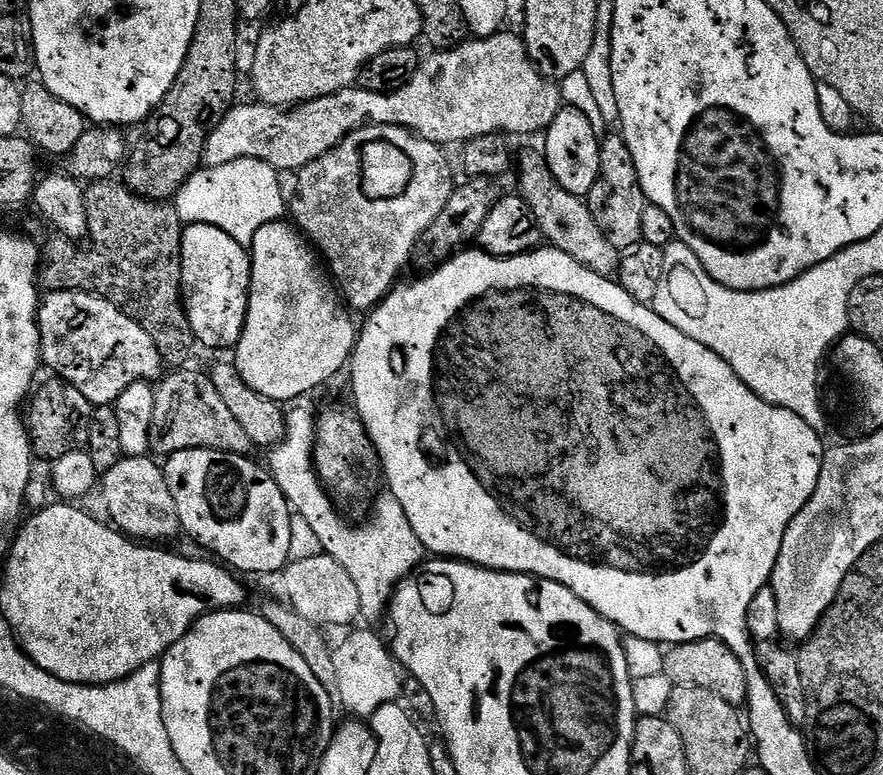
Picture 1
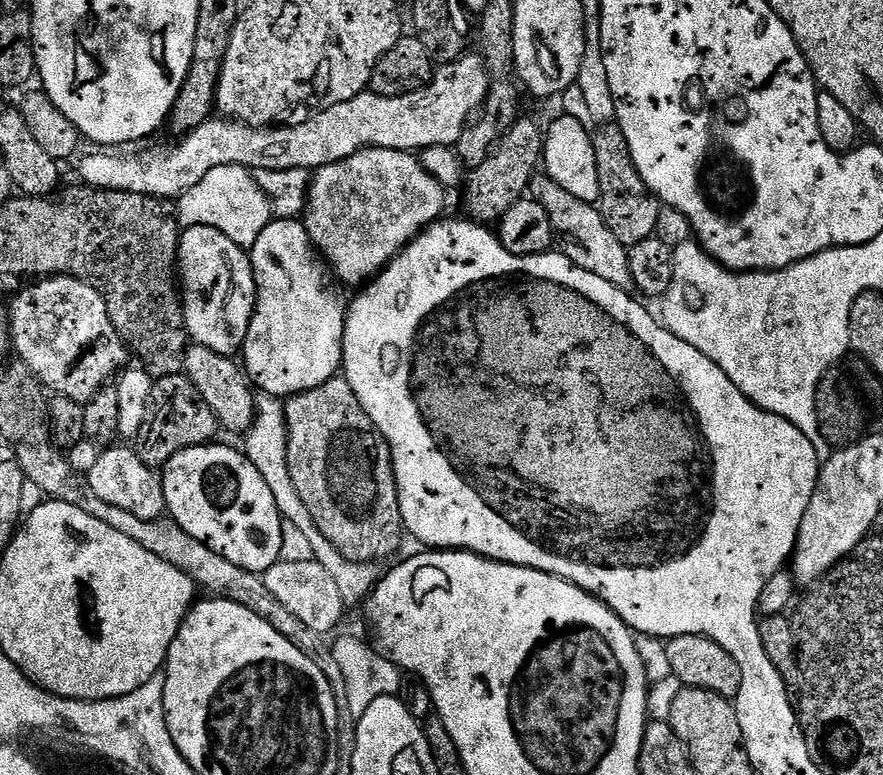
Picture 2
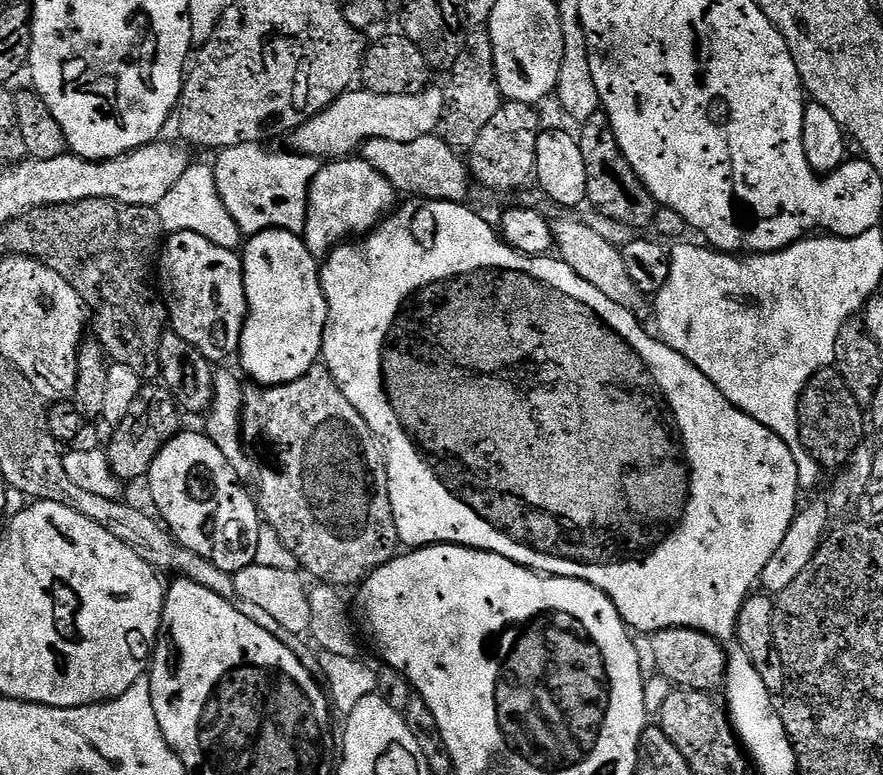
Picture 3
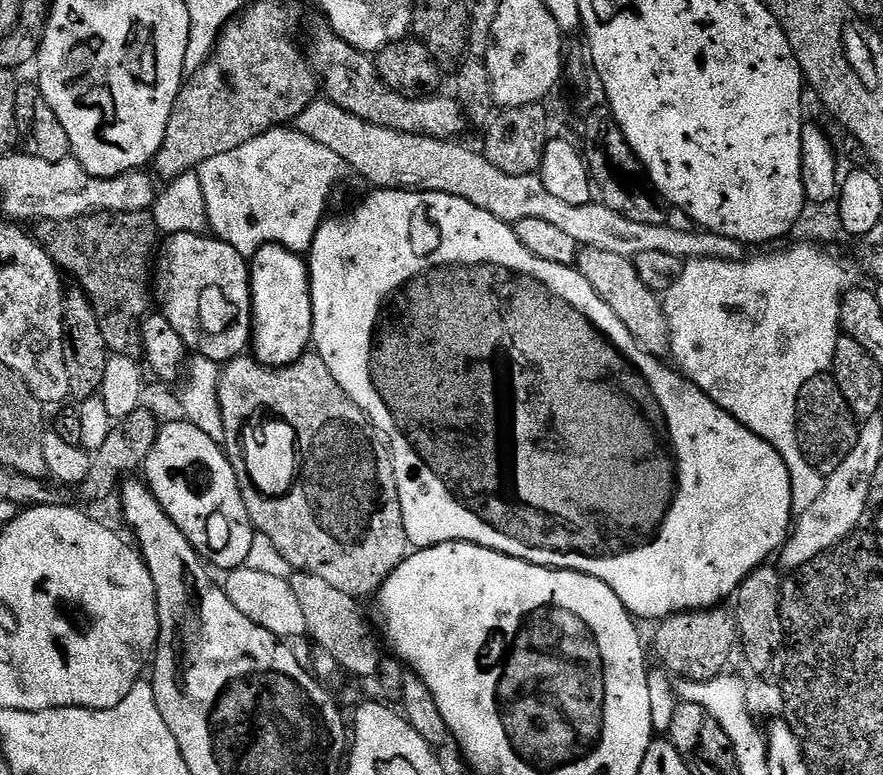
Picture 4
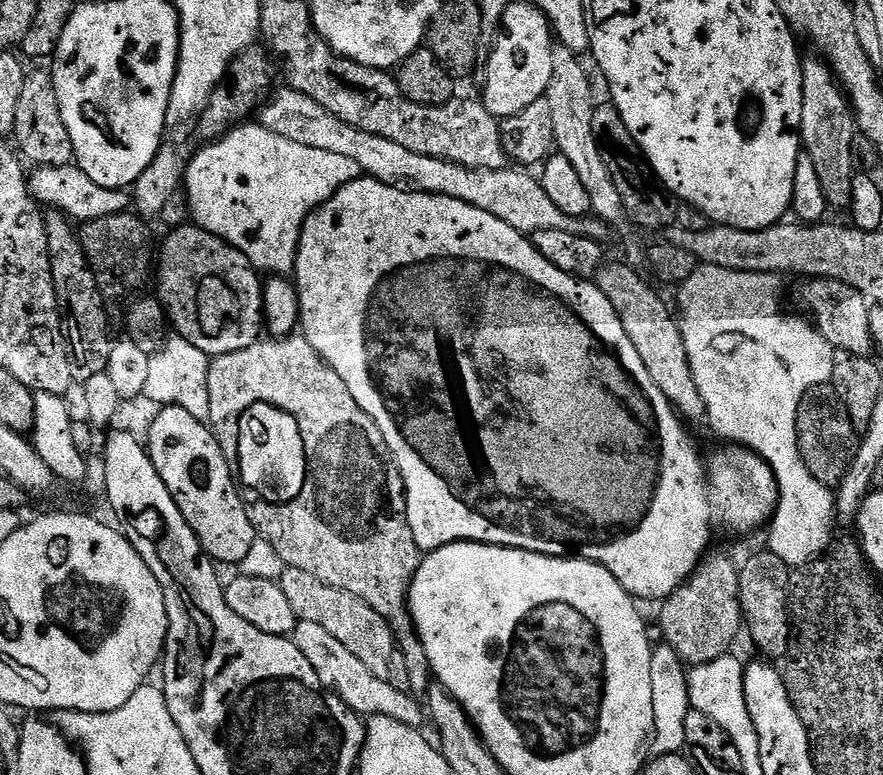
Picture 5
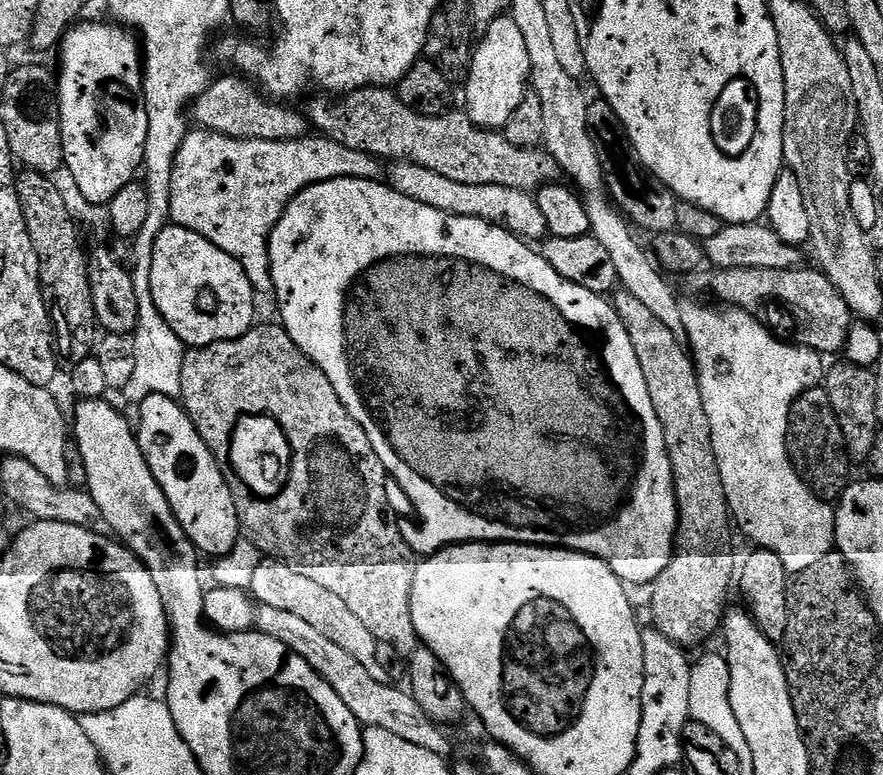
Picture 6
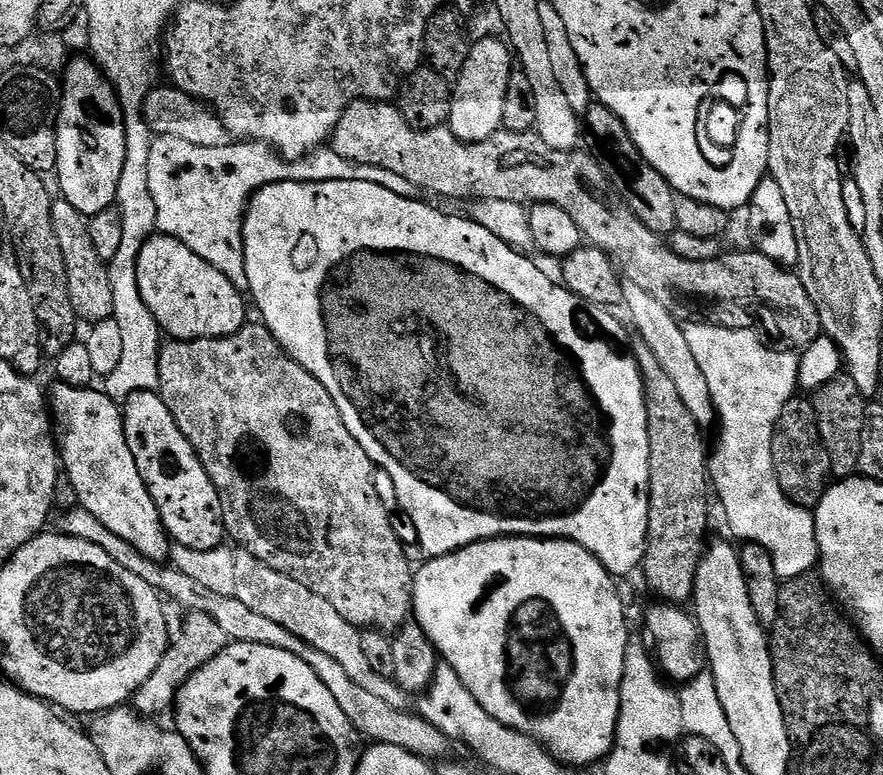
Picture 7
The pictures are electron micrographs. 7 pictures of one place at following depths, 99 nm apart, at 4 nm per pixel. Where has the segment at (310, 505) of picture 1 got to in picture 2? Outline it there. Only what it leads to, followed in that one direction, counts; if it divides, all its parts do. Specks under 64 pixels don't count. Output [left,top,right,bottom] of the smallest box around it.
[244,391,380,608]

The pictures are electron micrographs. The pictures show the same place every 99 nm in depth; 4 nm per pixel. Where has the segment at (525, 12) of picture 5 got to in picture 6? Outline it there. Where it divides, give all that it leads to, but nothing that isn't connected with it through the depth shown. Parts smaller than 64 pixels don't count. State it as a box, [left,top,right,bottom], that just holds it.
[463,14,531,129]

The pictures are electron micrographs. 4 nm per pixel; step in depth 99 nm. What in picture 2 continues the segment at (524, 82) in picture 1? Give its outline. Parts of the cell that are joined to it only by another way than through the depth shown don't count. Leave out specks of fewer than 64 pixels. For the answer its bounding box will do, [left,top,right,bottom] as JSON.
[80,54,489,198]

